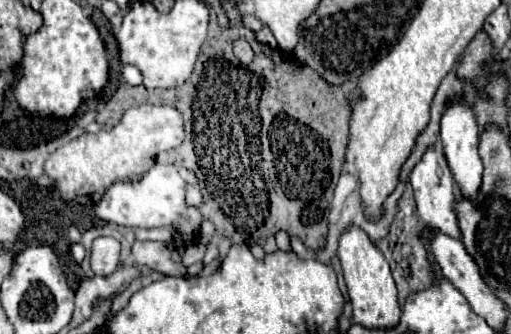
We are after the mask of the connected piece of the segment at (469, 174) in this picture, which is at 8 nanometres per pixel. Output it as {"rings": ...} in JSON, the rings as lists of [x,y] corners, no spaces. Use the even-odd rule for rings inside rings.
{"rings":[[[453,102],[445,110],[445,114],[441,118],[441,144],[443,144],[443,154],[447,158],[447,164],[451,166],[451,172],[453,172],[453,178],[457,182],[461,196],[465,200],[475,200],[479,194],[481,174],[483,174],[483,164],[481,164],[481,158],[477,152],[479,130],[475,124],[473,110],[469,106],[465,106],[463,102]]]}

